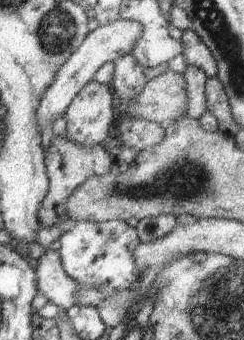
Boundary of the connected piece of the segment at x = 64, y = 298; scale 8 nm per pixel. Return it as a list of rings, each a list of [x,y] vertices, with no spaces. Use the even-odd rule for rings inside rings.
[[[43,250],[43,254],[37,259],[35,271],[39,295],[45,296],[65,311],[73,305],[79,305],[75,298],[79,284],[64,271],[58,250]]]

